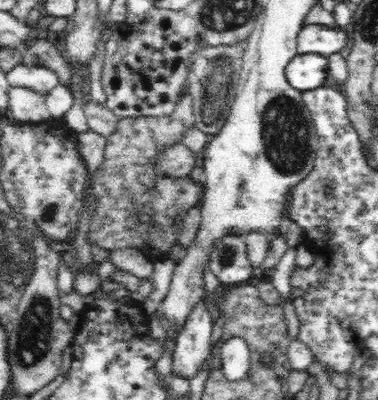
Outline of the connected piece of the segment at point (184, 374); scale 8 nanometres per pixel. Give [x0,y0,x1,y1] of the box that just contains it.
[171,302,212,380]

